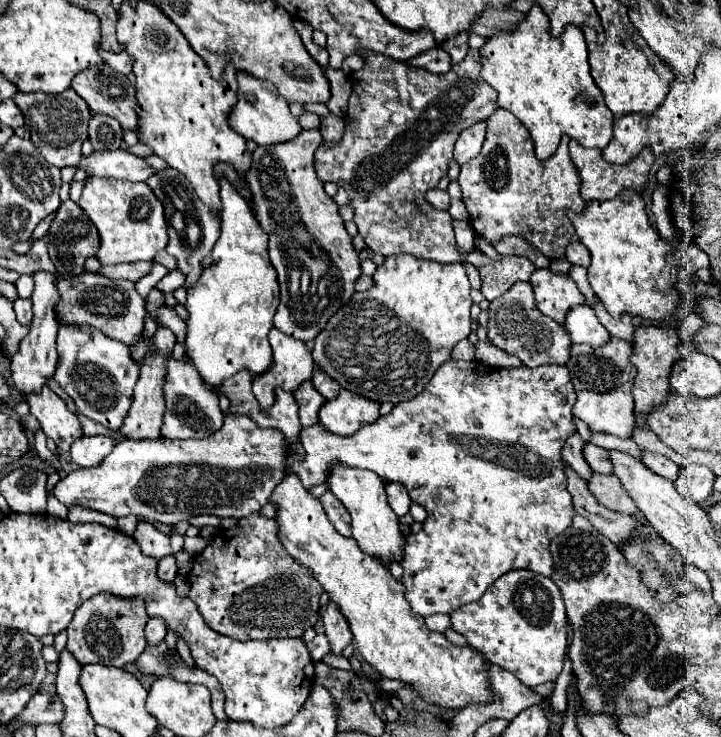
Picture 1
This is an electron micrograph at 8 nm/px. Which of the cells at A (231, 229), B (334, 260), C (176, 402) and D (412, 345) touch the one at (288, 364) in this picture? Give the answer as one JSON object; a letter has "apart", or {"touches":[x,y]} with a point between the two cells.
{"A":{"touches":[272,354]},"B":{"touches":[290,336]},"C":"apart","D":{"touches":[311,354]}}

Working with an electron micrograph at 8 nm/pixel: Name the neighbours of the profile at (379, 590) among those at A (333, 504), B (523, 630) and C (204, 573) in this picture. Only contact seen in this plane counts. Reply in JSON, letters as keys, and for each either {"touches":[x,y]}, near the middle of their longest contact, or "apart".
{"A":{"touches":[330,521]},"B":{"touches":[479,651]},"C":{"touches":[295,558]}}

